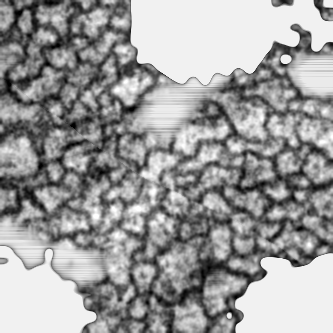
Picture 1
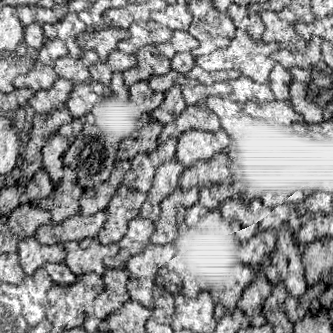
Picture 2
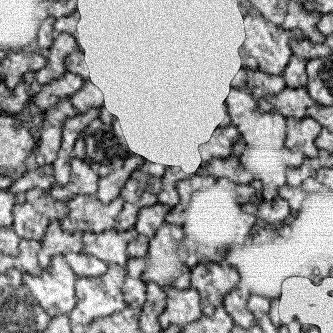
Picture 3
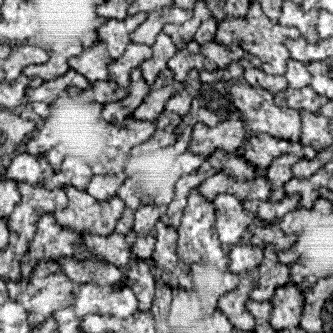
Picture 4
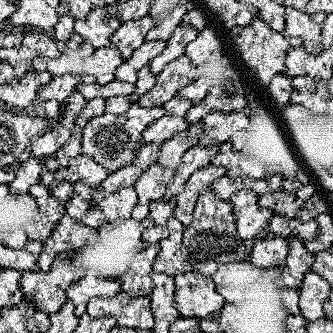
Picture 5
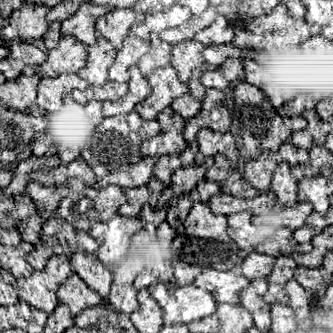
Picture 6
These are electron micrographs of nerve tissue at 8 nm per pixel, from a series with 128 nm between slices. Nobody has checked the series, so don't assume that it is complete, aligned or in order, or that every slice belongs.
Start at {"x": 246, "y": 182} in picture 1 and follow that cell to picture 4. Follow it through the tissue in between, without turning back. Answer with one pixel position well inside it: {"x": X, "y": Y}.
{"x": 279, "y": 172}

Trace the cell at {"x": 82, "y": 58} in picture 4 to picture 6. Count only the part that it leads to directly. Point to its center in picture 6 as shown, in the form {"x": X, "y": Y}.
{"x": 102, "y": 56}

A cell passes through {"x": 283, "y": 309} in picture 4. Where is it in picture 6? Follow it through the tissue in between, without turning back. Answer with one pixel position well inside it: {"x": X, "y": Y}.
{"x": 300, "y": 301}

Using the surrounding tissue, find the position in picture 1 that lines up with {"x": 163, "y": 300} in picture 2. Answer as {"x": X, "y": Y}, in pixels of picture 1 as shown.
{"x": 162, "y": 309}

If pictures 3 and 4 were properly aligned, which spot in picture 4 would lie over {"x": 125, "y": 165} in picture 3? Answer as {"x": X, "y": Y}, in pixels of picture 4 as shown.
{"x": 124, "y": 168}

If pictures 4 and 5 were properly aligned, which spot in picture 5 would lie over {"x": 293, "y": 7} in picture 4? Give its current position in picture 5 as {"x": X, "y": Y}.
{"x": 294, "y": 18}

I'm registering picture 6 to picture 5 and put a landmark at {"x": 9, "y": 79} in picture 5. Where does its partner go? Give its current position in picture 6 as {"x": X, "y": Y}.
{"x": 5, "y": 86}

